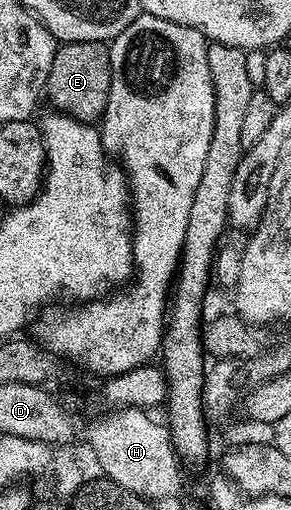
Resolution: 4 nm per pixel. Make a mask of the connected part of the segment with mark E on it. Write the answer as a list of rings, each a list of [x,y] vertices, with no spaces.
[[[65,41],[54,55],[54,67],[50,67],[46,101],[57,113],[64,113],[79,121],[96,123],[103,118],[106,103],[110,99],[112,64],[110,48],[103,41]]]

